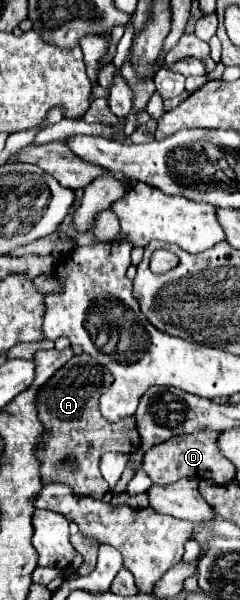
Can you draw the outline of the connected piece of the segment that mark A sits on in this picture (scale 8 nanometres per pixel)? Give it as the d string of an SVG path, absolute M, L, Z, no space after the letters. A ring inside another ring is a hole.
M83 352L79 356L73 356L41 388L35 406L39 410L39 420L45 426L45 432L41 436L41 444L37 450L37 456L41 460L43 484L63 482L63 484L69 484L81 496L103 498L110 487L105 480L101 480L99 458L105 452L133 454L139 450L141 438L135 426L135 416L125 418L121 422L109 422L99 412L99 398L111 384L113 384L113 374L109 374L105 366L101 366L95 358L89 358L89 354ZM67 458L77 460L75 472L59 470L61 462L65 462Z

